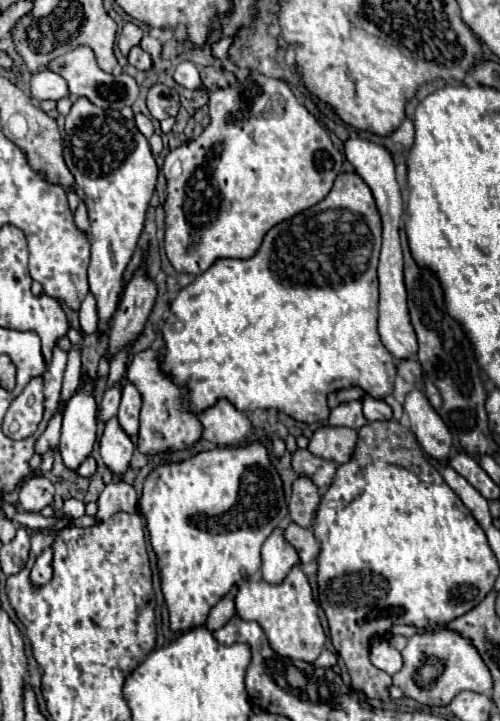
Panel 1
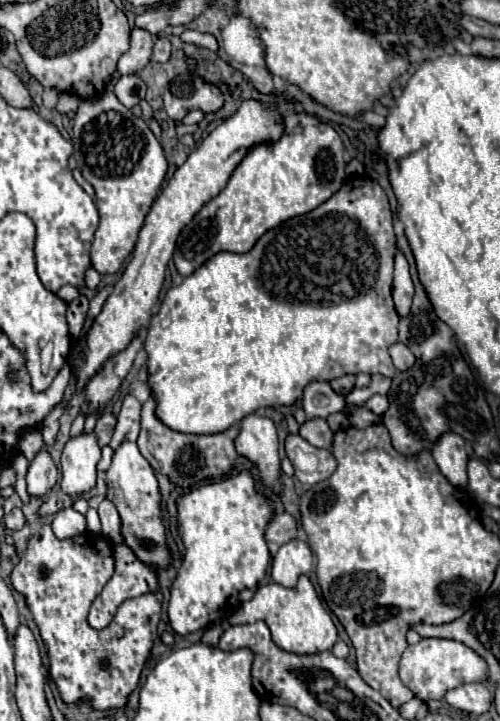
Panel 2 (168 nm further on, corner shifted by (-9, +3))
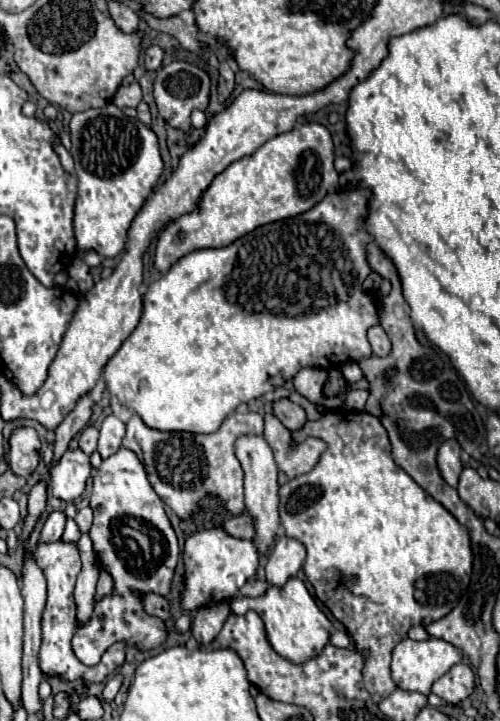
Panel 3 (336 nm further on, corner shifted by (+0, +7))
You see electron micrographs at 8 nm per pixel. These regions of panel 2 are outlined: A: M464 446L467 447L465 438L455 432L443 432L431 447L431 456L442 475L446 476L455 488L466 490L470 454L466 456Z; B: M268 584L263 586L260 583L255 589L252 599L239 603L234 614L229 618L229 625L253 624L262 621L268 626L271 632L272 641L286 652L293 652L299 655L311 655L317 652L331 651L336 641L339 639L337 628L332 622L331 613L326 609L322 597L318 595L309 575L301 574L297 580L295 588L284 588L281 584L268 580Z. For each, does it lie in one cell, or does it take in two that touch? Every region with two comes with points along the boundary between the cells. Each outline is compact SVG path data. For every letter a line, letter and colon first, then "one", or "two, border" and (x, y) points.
A: one
B: one

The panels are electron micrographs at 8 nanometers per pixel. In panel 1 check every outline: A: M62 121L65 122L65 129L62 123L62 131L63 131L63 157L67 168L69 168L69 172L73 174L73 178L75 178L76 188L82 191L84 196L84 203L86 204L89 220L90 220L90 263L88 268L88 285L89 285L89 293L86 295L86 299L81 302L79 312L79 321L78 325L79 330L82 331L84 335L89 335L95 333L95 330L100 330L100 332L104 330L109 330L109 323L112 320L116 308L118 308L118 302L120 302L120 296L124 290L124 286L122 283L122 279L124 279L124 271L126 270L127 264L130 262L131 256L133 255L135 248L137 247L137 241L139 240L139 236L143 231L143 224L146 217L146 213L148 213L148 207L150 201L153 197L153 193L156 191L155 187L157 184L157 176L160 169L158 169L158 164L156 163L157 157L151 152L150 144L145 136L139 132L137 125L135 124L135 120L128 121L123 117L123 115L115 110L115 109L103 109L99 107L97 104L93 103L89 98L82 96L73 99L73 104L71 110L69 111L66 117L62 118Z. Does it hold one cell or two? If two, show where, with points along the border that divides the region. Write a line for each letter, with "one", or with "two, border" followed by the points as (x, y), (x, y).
A: two, border (90, 289), (96, 302), (98, 329)

